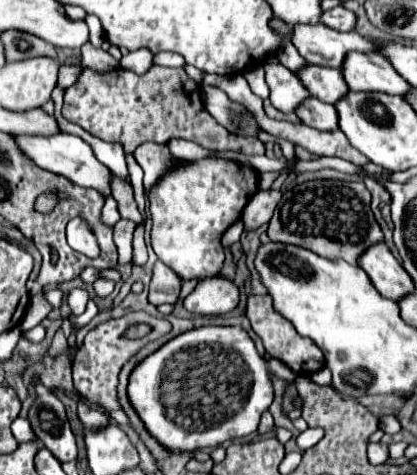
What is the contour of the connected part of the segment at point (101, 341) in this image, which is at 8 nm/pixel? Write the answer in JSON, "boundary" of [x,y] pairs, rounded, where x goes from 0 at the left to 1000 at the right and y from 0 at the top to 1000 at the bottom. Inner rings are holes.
{"boundary":[[[343,655],[329,659],[305,659],[300,667],[285,672],[266,672],[252,676],[242,684],[233,684],[228,693],[218,693],[204,705],[204,718],[194,722],[194,731],[185,735],[180,747],[180,823],[194,827],[209,844],[218,844],[223,853],[242,853],[252,861],[285,861],[281,848],[281,789],[290,781],[290,773],[357,718],[396,705],[410,697],[410,680],[400,672],[381,672],[381,667],[362,667]],[[319,680],[353,680],[362,684],[362,701],[348,705],[343,714],[305,714],[300,697],[319,684]]]}

